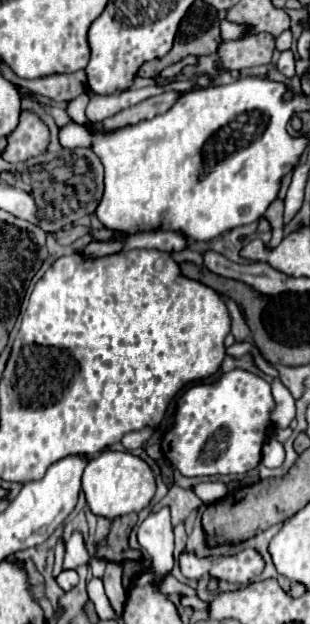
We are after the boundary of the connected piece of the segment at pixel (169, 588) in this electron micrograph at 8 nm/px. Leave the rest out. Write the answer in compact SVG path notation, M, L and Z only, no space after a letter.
M168 575L168 577L158 585L158 589L164 591L166 595L196 595L196 589L192 589L190 585L180 583L180 581L174 579L172 575Z

